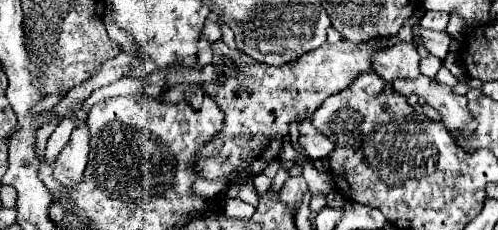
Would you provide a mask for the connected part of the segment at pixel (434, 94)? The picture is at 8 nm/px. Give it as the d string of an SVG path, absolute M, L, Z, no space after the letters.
M421 75L417 79L397 79L393 81L393 87L401 95L417 93L429 101L429 105L441 113L441 121L449 133L471 135L471 131L475 131L475 119L471 119L471 113L467 109L467 97L455 95L449 85L439 85L437 81Z

